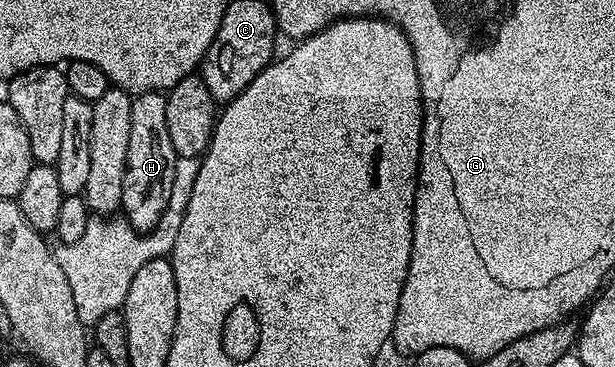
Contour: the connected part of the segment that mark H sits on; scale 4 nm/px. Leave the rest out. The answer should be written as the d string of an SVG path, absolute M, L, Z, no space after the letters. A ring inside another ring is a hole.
M138 93L130 103L130 141L127 143L123 195L120 212L129 223L130 230L147 233L156 229L167 203L171 199L171 187L175 183L177 152L171 147L165 122L165 93Z

